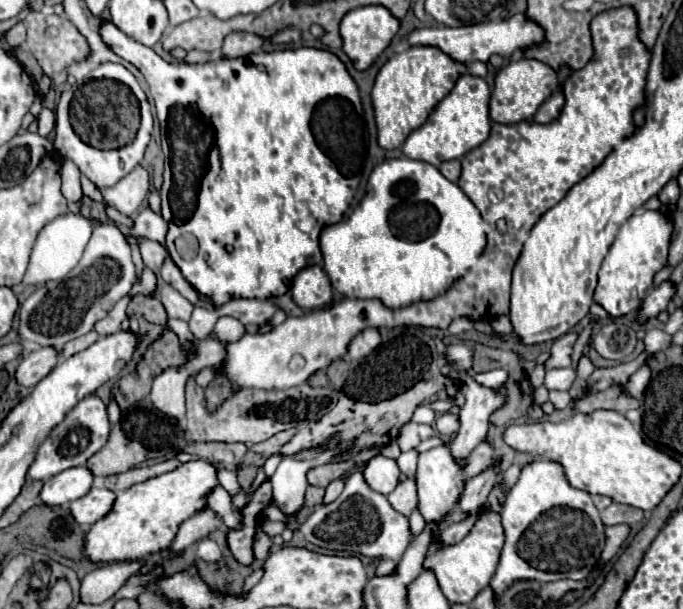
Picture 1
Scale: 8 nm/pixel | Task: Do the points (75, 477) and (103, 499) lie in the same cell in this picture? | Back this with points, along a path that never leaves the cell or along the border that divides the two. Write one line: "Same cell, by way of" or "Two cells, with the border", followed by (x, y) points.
Two cells, with the border (68, 507), (71, 502), (85, 496), (94, 485)

